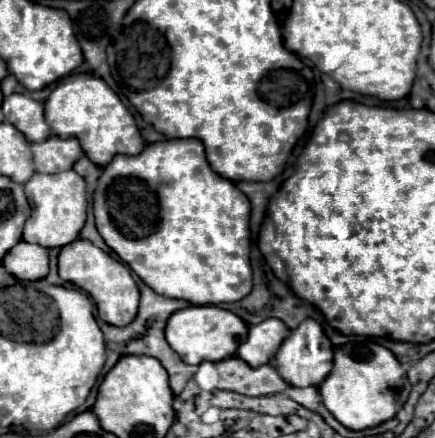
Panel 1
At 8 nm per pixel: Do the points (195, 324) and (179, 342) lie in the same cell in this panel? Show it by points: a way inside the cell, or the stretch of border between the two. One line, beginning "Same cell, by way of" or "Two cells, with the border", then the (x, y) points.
Same cell, by way of (184, 330)

